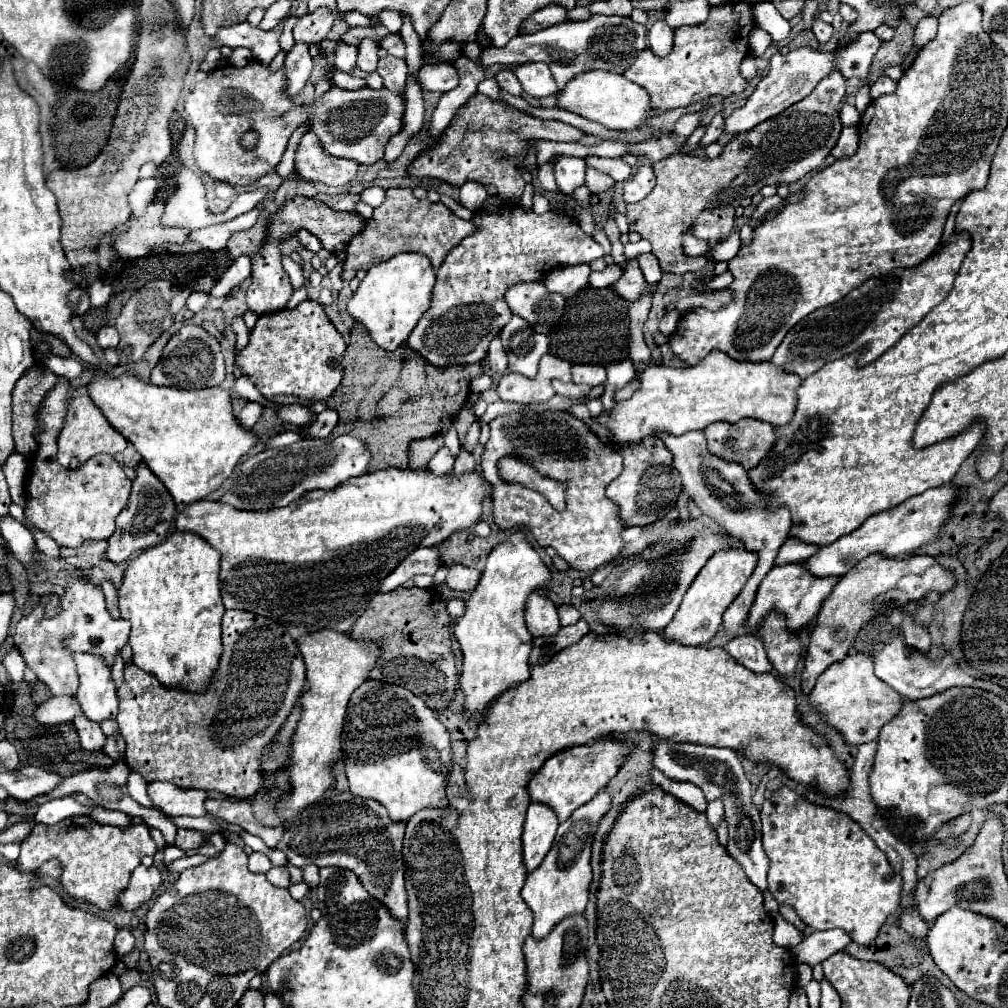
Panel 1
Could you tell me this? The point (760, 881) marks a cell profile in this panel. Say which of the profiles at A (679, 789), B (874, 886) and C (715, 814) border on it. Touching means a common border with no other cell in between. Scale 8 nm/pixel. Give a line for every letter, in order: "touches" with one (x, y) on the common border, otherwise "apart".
A: touches (684, 781)
B: touches (763, 848)
C: touches (720, 804)

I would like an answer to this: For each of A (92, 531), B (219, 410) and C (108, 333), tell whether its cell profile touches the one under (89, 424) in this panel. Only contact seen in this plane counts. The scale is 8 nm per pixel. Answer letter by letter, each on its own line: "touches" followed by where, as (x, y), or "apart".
A: touches (59, 435)
B: touches (105, 416)
C: apart

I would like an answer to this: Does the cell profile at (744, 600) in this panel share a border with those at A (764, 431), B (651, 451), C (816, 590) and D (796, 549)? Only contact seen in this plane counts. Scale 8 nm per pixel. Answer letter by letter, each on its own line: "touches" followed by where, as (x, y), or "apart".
A: touches (718, 456)
B: touches (672, 463)
C: touches (754, 598)
D: touches (779, 549)

